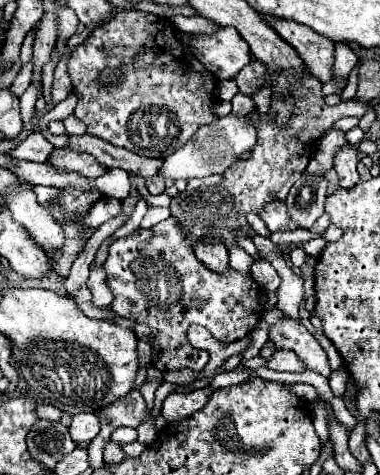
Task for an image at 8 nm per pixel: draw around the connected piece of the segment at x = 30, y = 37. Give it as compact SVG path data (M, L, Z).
M34 31L28 33L24 43L22 43L22 49L20 49L20 61L22 61L22 65L28 63L30 57L32 57L32 43L34 43Z

